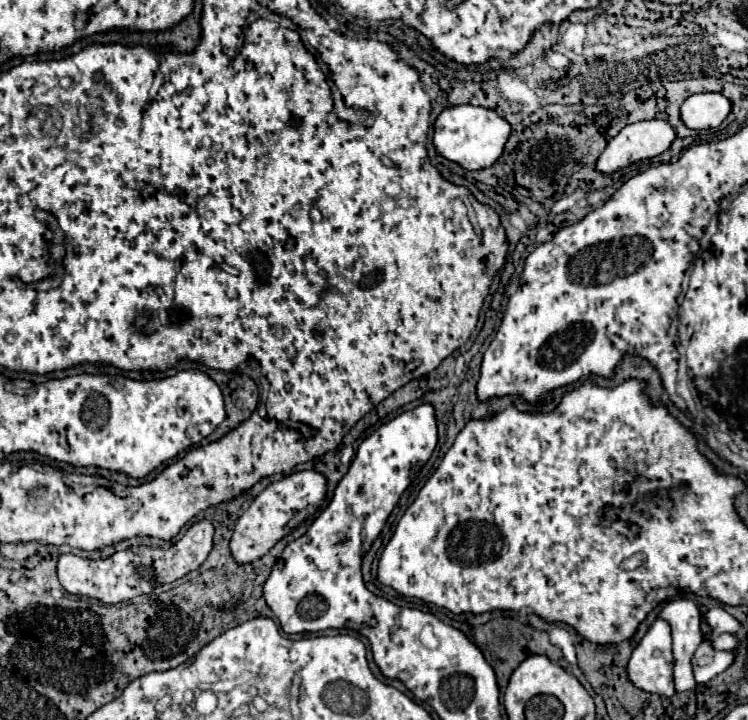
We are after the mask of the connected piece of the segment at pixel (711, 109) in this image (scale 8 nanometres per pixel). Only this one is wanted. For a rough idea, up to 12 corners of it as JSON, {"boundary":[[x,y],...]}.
{"boundary":[[702,92],[682,104],[688,128],[716,128],[732,102],[720,92]]}

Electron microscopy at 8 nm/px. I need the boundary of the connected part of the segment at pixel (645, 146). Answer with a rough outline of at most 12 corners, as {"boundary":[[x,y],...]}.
{"boundary":[[660,118],[628,124],[596,168],[612,174],[666,152],[674,128]]}

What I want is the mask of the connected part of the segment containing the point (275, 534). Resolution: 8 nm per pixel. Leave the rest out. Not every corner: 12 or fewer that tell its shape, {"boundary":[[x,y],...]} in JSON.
{"boundary":[[294,472],[266,486],[238,518],[238,564],[268,554],[326,494],[326,478]]}

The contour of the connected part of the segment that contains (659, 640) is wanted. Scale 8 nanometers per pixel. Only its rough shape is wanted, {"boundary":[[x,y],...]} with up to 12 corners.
{"boundary":[[656,620],[628,662],[644,692],[674,696],[672,636]]}

